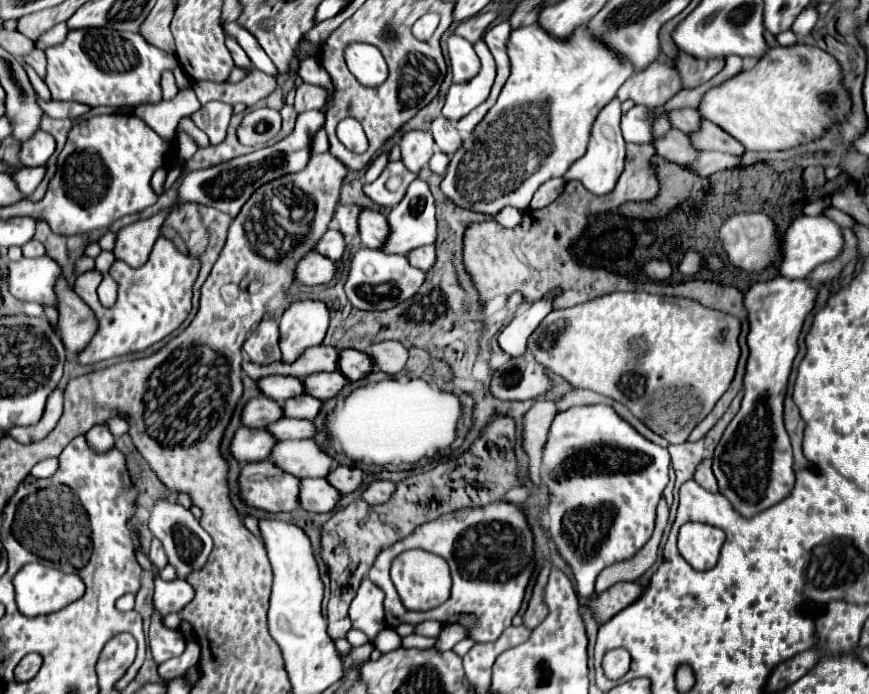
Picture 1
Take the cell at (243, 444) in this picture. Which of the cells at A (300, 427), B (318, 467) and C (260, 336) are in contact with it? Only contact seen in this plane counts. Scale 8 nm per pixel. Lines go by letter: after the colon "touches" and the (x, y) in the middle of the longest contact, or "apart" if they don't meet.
A: touches (270, 434)
B: touches (270, 450)
C: apart

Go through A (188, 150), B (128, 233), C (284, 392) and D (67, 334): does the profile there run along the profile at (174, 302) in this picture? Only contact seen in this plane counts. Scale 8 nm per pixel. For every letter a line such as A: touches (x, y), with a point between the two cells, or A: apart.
A: apart
B: touches (147, 259)
C: apart
D: touches (94, 317)

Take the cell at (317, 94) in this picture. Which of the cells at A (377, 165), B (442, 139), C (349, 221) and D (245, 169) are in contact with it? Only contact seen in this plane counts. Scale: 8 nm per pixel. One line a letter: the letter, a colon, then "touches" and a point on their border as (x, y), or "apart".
A: apart
B: apart
C: apart
D: touches (310, 110)

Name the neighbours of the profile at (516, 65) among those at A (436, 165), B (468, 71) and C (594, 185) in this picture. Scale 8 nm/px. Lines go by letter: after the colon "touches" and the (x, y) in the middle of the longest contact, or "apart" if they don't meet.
A: touches (447, 166)
B: apart
C: touches (590, 135)

